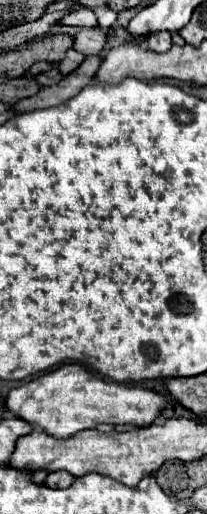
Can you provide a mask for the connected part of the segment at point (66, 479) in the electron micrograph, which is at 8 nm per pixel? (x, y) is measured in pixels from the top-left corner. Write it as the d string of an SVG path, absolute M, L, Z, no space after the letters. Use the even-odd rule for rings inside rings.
M58 470L58 472L48 474L48 478L46 478L44 484L50 486L50 488L68 488L72 482L74 482L72 474L68 474L66 470Z

